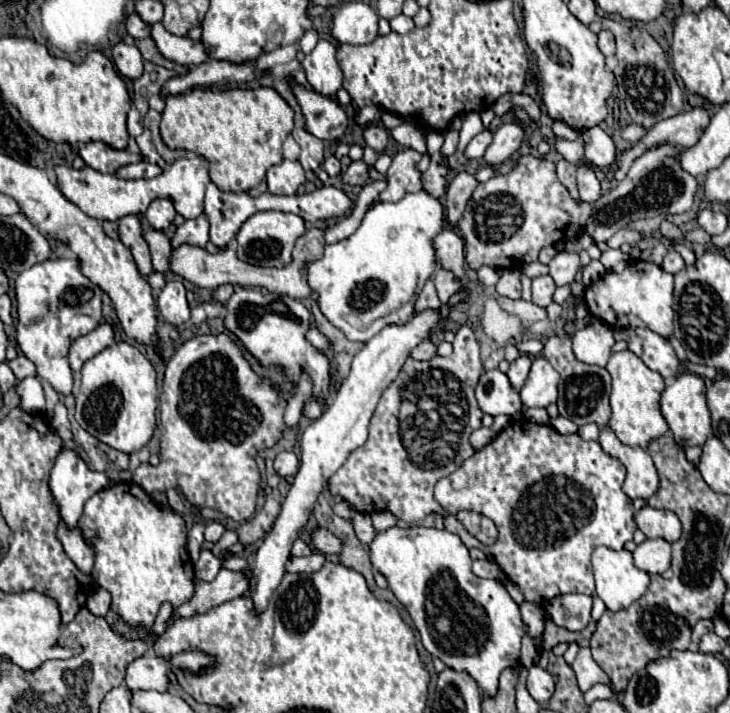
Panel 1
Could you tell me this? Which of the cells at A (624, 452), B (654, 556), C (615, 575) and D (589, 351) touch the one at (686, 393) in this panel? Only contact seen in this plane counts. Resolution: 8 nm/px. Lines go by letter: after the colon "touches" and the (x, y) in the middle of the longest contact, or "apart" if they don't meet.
A: apart
B: apart
C: apart
D: apart

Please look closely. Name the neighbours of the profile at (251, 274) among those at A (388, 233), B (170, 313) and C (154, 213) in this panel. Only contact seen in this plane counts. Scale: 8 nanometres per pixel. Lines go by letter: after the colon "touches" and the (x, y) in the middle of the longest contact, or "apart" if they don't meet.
A: touches (306, 270)
B: touches (180, 278)
C: touches (158, 229)

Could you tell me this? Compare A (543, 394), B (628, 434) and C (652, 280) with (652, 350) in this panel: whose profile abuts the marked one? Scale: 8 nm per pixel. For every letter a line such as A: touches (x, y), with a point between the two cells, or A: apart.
A: apart
B: touches (647, 365)
C: touches (656, 333)

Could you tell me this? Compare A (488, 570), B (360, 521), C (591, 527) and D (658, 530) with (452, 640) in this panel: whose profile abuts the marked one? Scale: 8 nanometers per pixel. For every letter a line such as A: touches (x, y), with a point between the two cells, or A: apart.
A: touches (479, 575)
B: touches (373, 539)
C: touches (458, 537)
D: apart

